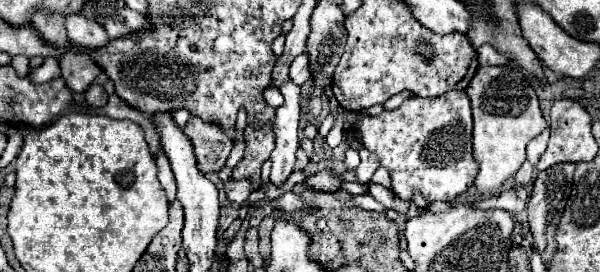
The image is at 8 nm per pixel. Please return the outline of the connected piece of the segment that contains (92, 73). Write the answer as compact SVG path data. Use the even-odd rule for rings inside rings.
M68 52L66 56L60 58L60 68L62 68L62 78L66 80L72 92L84 92L102 72L100 66L92 62L90 56L74 52Z

